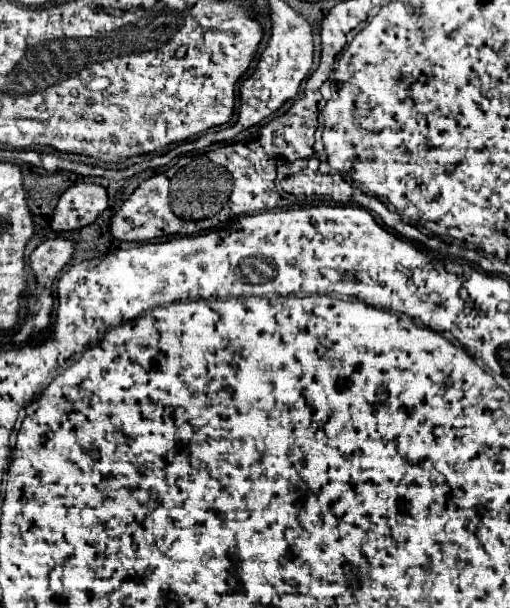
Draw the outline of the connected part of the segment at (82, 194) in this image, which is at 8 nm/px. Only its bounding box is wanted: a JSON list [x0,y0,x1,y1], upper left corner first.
[52,181,108,231]

